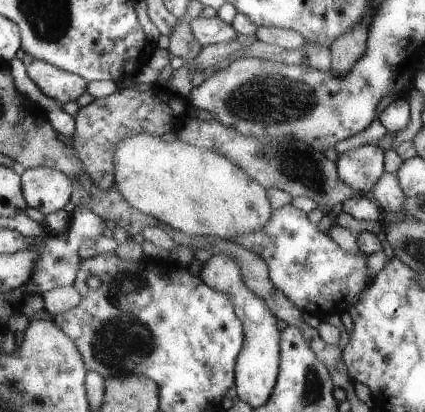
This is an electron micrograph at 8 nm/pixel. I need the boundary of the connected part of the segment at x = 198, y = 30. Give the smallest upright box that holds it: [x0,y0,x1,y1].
[189,16,237,47]

